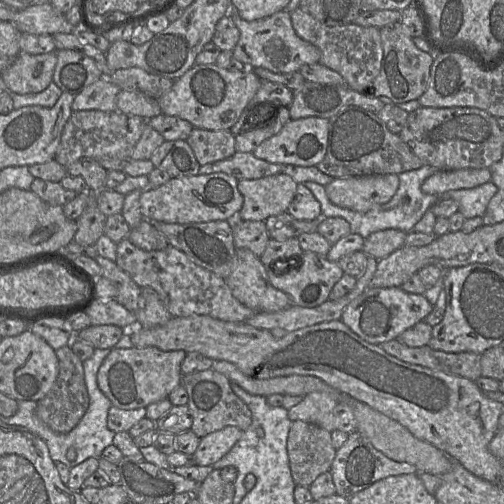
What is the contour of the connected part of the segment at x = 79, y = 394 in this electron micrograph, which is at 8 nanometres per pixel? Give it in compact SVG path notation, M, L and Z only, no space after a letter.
M69 345L55 350L58 359L58 376L50 391L37 402L37 418L57 434L70 432L82 419L89 407L83 361L72 351Z

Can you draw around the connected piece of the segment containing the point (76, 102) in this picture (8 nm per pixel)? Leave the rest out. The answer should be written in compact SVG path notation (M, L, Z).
M102 77L74 96L72 111L118 111L116 96L120 88L108 78Z

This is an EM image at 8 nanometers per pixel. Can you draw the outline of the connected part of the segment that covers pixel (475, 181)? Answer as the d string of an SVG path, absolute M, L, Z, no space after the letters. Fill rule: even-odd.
M489 168L439 170L422 183L421 190L439 196L447 191L473 188L490 181Z

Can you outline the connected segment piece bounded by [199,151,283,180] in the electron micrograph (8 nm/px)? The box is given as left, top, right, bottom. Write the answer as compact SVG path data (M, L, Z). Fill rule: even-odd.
M236 151L227 159L200 166L199 174L226 173L237 180L252 180L280 174L282 167L259 159L252 152Z

